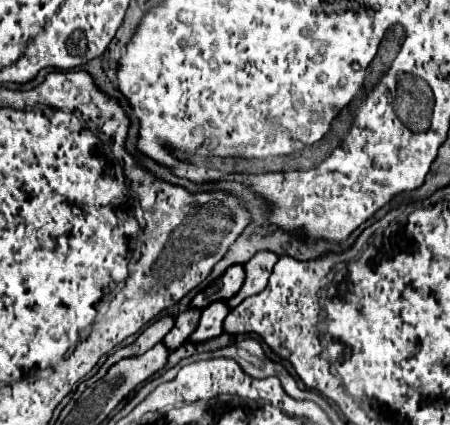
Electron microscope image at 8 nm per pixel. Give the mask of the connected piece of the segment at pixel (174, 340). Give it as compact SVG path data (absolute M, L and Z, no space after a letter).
M190 308L178 314L174 328L172 328L172 330L166 334L166 338L164 338L164 342L166 342L166 346L168 346L170 350L176 350L184 340L190 338L190 334L192 334L192 332L196 330L196 326L198 326L200 314L202 314L200 310L190 310Z

